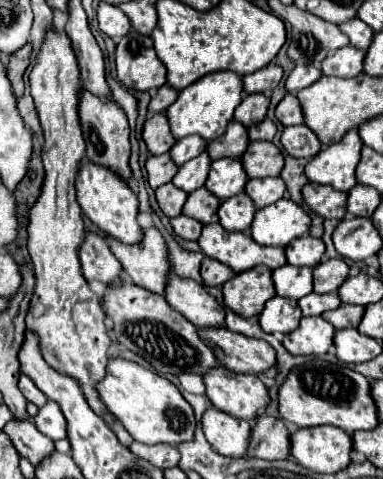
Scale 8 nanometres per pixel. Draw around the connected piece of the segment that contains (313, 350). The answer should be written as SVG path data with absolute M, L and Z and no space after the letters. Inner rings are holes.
M321 316L301 318L297 330L285 334L283 346L291 354L325 354L333 344L335 328Z

